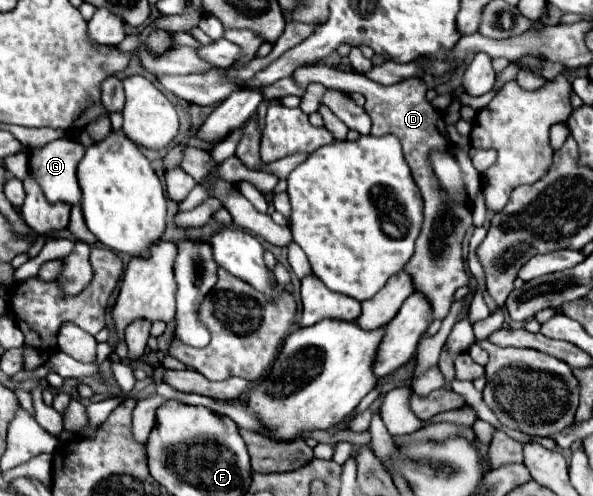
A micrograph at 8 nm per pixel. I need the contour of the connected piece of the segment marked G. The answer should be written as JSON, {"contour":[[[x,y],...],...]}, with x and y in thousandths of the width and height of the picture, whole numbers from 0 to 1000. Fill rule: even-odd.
{"contour":[[[115,278],[91,282],[91,286],[78,290],[74,298],[51,302],[51,323],[47,323],[51,351],[61,359],[64,375],[71,379],[71,387],[74,387],[74,395],[84,411],[108,407],[118,419],[135,411],[138,387],[135,387],[135,371],[128,363],[128,339],[132,339],[142,310],[145,310],[145,298],[135,286],[125,286],[125,282],[115,282]]]}

